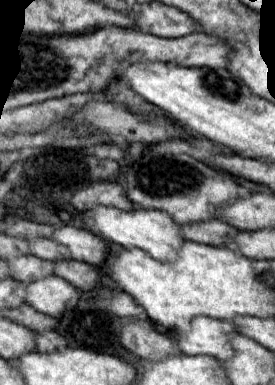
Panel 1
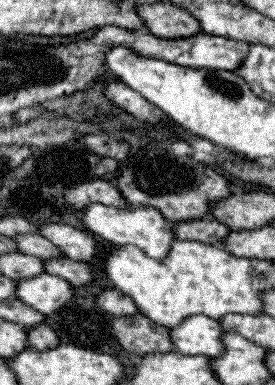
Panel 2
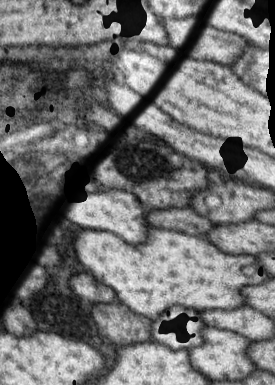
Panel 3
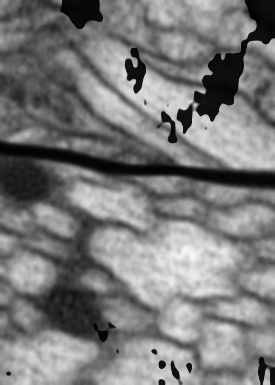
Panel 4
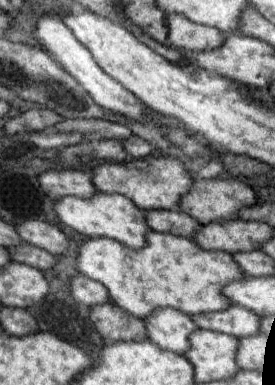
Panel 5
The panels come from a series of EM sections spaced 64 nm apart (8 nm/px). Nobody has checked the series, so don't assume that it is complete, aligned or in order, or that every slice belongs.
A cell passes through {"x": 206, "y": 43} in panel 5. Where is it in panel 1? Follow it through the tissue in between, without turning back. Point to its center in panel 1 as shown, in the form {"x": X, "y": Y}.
{"x": 157, "y": 19}

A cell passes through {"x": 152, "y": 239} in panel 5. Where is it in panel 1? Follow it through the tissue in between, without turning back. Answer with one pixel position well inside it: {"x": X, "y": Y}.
{"x": 221, "y": 283}

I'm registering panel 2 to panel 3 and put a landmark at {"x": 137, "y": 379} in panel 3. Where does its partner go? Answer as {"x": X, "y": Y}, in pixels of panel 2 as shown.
{"x": 145, "y": 384}

